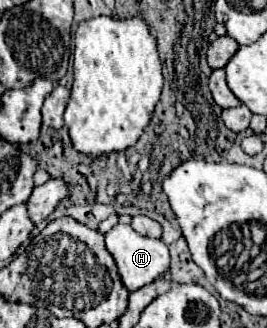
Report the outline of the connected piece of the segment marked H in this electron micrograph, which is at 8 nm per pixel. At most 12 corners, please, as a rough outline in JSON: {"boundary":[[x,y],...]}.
{"boundary":[[130,224],[104,234],[122,282],[138,290],[170,266],[162,240]]}

